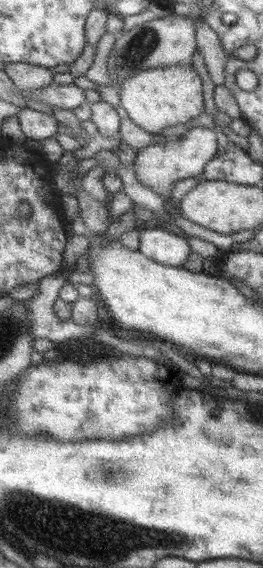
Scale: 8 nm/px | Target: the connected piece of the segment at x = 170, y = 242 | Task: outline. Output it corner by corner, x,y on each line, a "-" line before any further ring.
158,226
142,234
140,250
166,266
182,267
192,254
192,244
186,238

